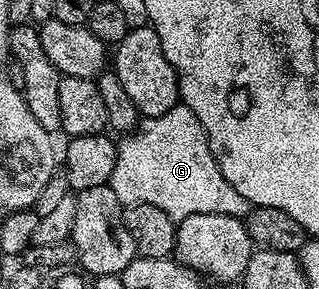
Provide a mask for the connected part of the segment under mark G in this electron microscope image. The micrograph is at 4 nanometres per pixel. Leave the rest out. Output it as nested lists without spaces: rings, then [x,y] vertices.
[[[181,102],[165,114],[144,119],[134,132],[118,141],[117,166],[113,166],[109,183],[124,206],[157,206],[157,210],[165,210],[176,222],[189,218],[189,214],[243,218],[249,211],[247,200],[225,182],[225,174],[221,174],[209,150],[209,138],[201,122],[197,122],[197,114]]]

